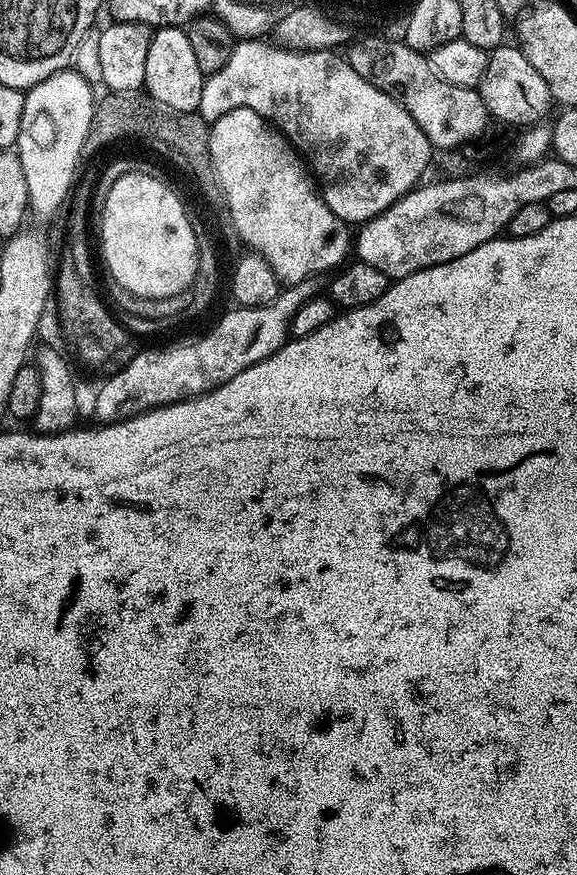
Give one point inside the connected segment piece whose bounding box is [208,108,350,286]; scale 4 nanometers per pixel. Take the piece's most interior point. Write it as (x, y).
(274, 196)

